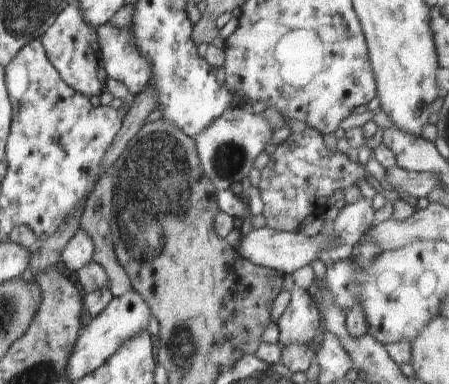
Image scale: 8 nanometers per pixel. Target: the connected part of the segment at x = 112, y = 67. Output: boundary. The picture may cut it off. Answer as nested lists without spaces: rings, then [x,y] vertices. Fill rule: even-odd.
[[[108,22],[96,34],[107,76],[125,84],[132,96],[142,92],[149,84],[151,64],[138,53],[131,28],[114,28]]]

